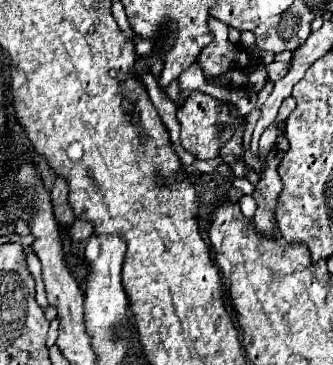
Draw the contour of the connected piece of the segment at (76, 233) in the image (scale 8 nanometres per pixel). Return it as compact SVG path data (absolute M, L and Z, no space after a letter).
M76 219L76 221L72 223L72 227L70 227L70 237L72 237L74 241L84 241L84 239L88 239L90 235L92 235L92 223L82 221L82 219Z

